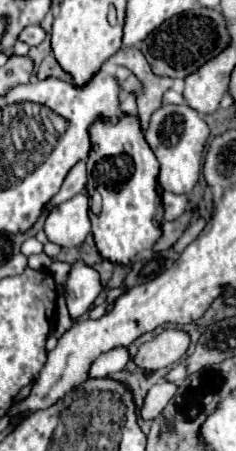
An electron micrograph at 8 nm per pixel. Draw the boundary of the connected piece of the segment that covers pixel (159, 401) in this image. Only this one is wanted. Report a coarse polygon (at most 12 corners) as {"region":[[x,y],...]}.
{"region":[[172,381],[156,383],[142,409],[142,419],[156,419],[176,393]]}

